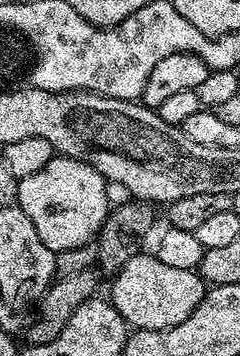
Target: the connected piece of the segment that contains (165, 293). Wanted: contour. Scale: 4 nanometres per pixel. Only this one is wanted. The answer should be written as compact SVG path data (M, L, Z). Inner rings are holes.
M135 252L118 273L113 274L114 286L108 300L126 320L127 326L139 329L167 329L184 323L206 297L208 285L201 274L184 267L168 267L157 255Z

